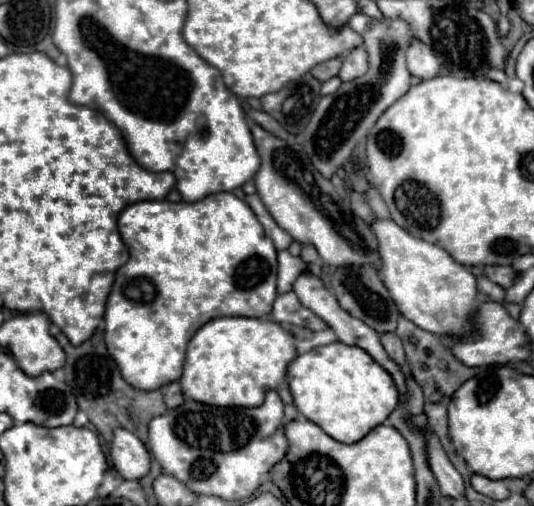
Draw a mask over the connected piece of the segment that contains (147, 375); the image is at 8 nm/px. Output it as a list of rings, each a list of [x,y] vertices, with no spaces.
[[[213,193],[207,195],[201,201],[195,203],[171,203],[171,201],[139,201],[129,205],[127,209],[123,209],[123,213],[119,215],[119,233],[125,241],[125,245],[129,247],[129,261],[117,269],[115,273],[115,283],[113,289],[109,293],[107,299],[107,309],[105,309],[105,345],[107,351],[111,353],[111,357],[115,359],[115,363],[119,365],[119,371],[123,373],[123,379],[143,391],[151,391],[151,389],[159,389],[171,381],[177,381],[183,373],[183,365],[185,365],[185,353],[187,353],[187,345],[191,341],[191,337],[195,335],[195,331],[205,325],[207,321],[215,319],[215,317],[223,317],[223,315],[239,315],[239,317],[265,317],[271,313],[271,305],[275,303],[277,297],[277,249],[273,245],[273,241],[269,237],[265,237],[263,225],[257,221],[255,213],[251,211],[251,207],[237,199],[233,193]]]

